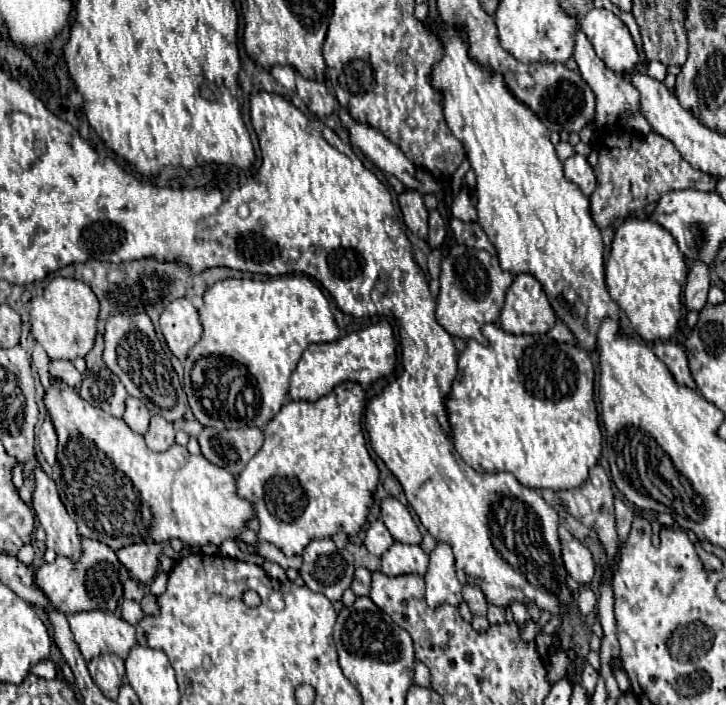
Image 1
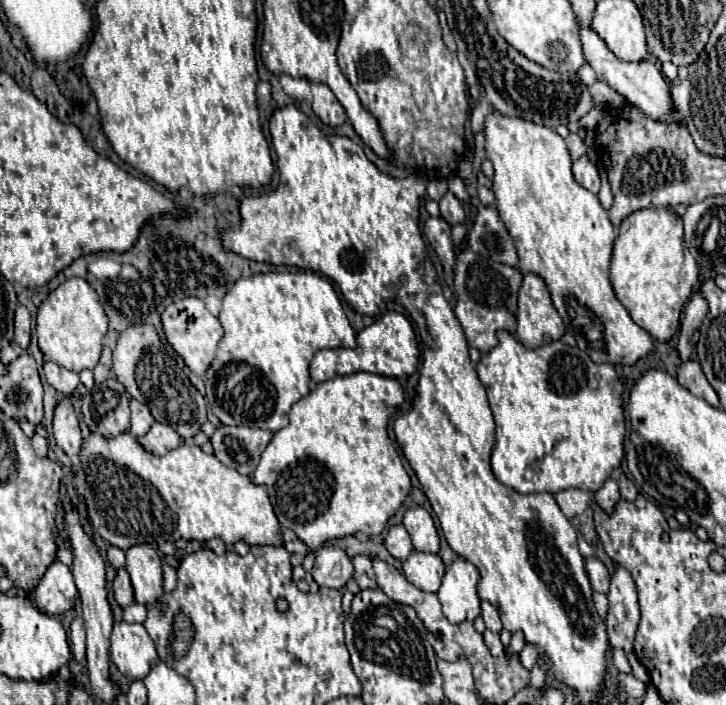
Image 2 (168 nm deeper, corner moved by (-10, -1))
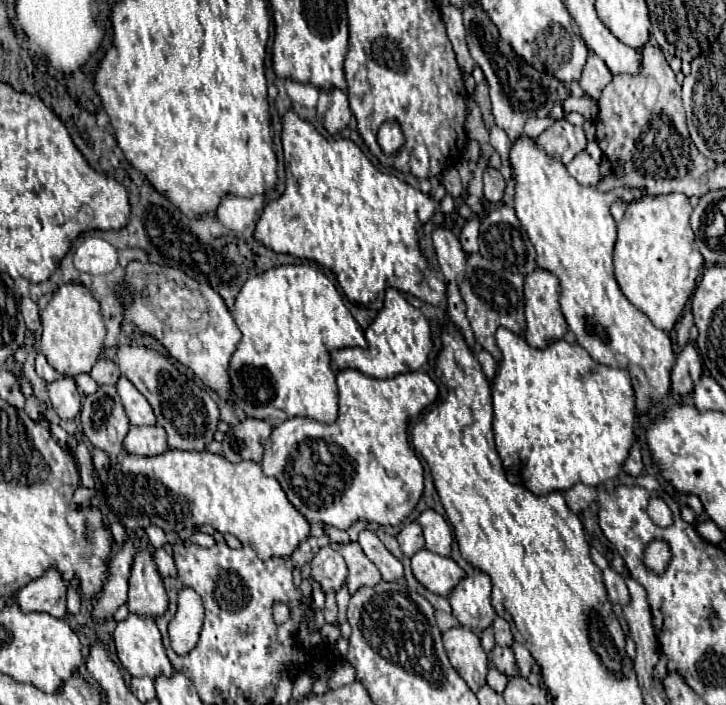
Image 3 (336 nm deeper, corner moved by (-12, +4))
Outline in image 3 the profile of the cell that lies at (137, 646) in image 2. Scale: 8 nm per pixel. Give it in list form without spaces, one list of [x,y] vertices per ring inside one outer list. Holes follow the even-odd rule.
[[[130,614],[126,620],[116,624],[114,630],[114,648],[120,664],[132,674],[132,676],[150,676],[156,678],[156,674],[172,674],[172,664],[168,662],[168,656],[162,646],[160,632],[156,628],[154,618],[150,616],[140,616],[140,614]]]

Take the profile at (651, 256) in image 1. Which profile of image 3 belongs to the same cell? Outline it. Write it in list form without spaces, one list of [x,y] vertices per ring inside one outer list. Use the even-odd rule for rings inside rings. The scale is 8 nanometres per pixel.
[[[666,194],[660,198],[640,198],[628,204],[618,224],[614,248],[614,276],[622,294],[644,312],[652,324],[670,332],[684,312],[696,280],[704,268],[704,258],[696,250],[694,234],[688,224],[692,206],[684,194]]]

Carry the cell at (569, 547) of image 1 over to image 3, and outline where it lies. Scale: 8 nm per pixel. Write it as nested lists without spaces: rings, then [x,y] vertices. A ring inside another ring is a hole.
[[[612,568],[602,570],[602,576],[604,576],[608,600],[610,600],[610,602],[616,602],[616,604],[628,602],[628,588],[626,588],[626,584],[624,584],[624,578],[622,578],[618,572],[614,572]]]

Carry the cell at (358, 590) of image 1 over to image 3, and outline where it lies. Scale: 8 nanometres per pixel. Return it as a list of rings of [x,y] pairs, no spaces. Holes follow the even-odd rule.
[[[352,542],[352,544],[340,544],[336,550],[344,556],[348,564],[348,590],[354,594],[362,586],[376,586],[380,582],[380,572],[374,566],[374,562],[362,552],[362,548]]]

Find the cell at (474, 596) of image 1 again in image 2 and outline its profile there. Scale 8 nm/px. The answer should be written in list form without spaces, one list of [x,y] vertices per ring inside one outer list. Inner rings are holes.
[[[482,601],[482,619],[486,623],[486,627],[494,633],[500,633],[502,631],[502,623],[500,623],[500,615],[498,615],[498,609],[492,607],[490,603]]]

